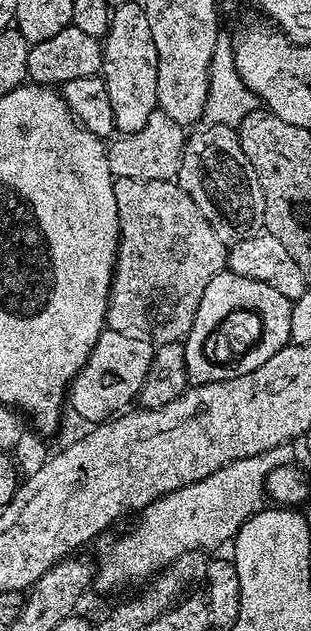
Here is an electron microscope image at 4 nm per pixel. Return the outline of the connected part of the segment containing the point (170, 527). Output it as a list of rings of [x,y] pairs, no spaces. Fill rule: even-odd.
[[[281,444],[259,456],[234,460],[216,474],[161,496],[143,508],[135,519],[139,520],[123,536],[116,537],[111,548],[99,554],[93,587],[110,592],[129,580],[153,577],[185,552],[206,552],[221,544],[229,545],[247,518],[263,507],[270,471],[295,459],[292,449],[290,444]]]

